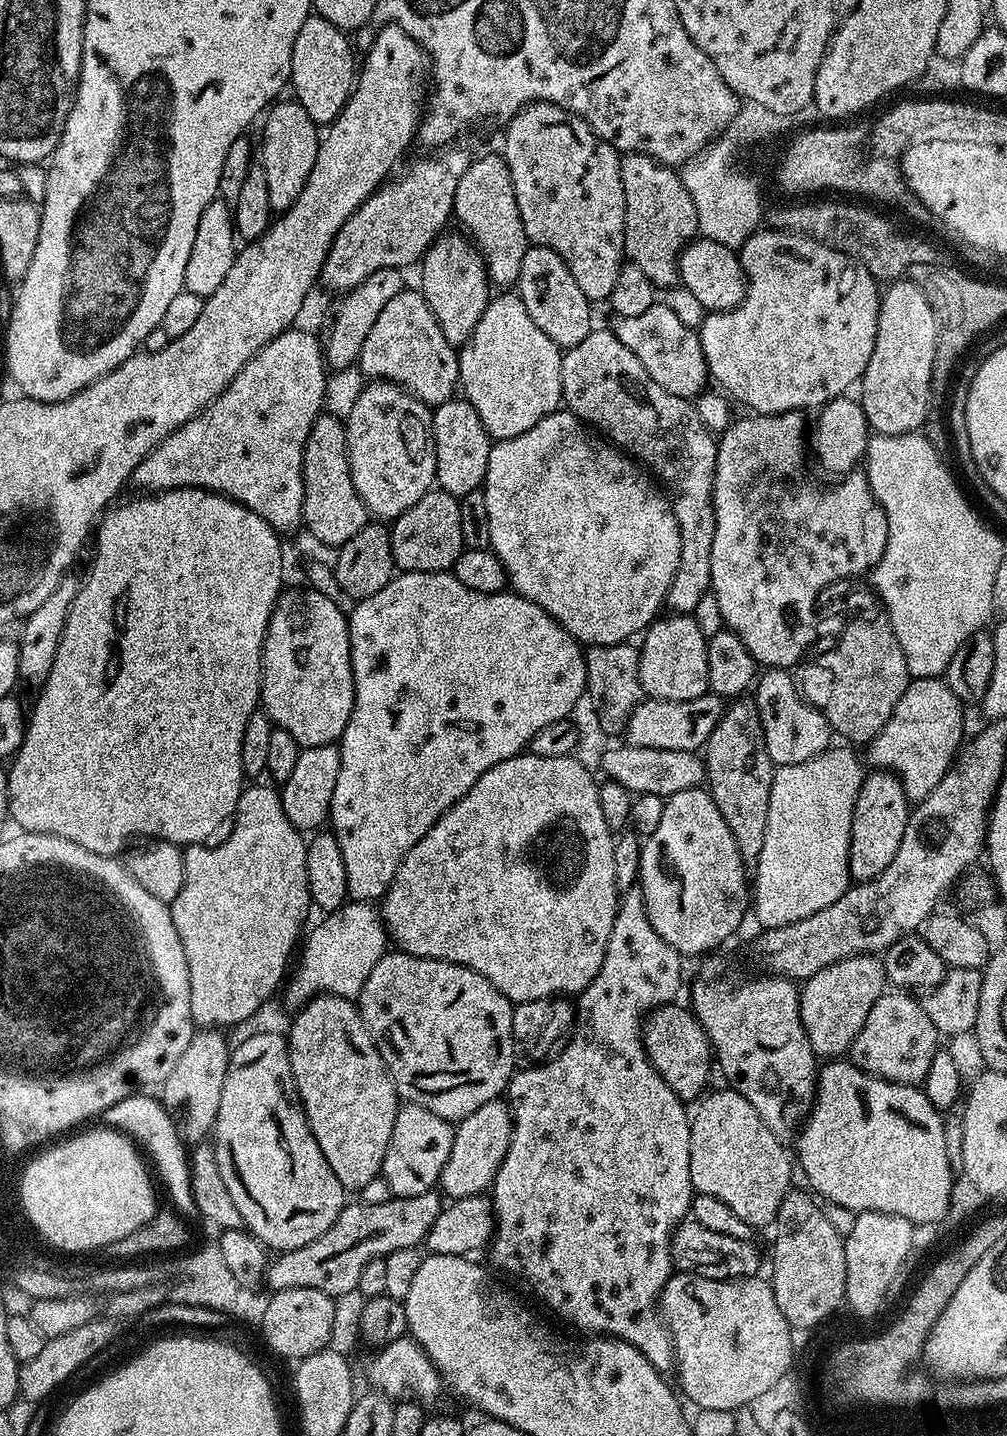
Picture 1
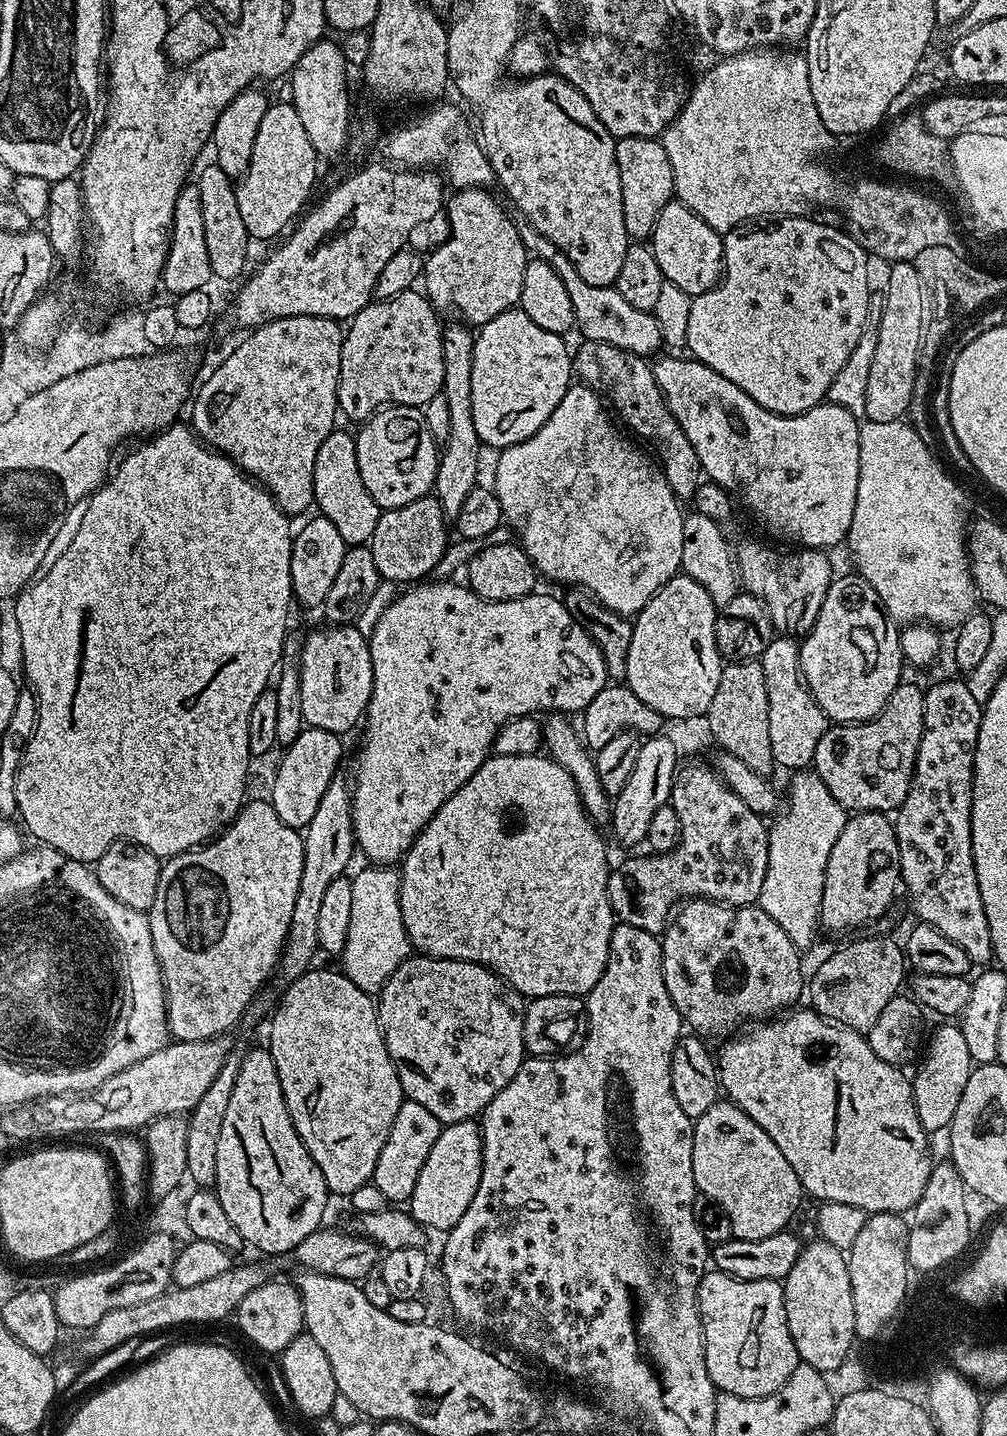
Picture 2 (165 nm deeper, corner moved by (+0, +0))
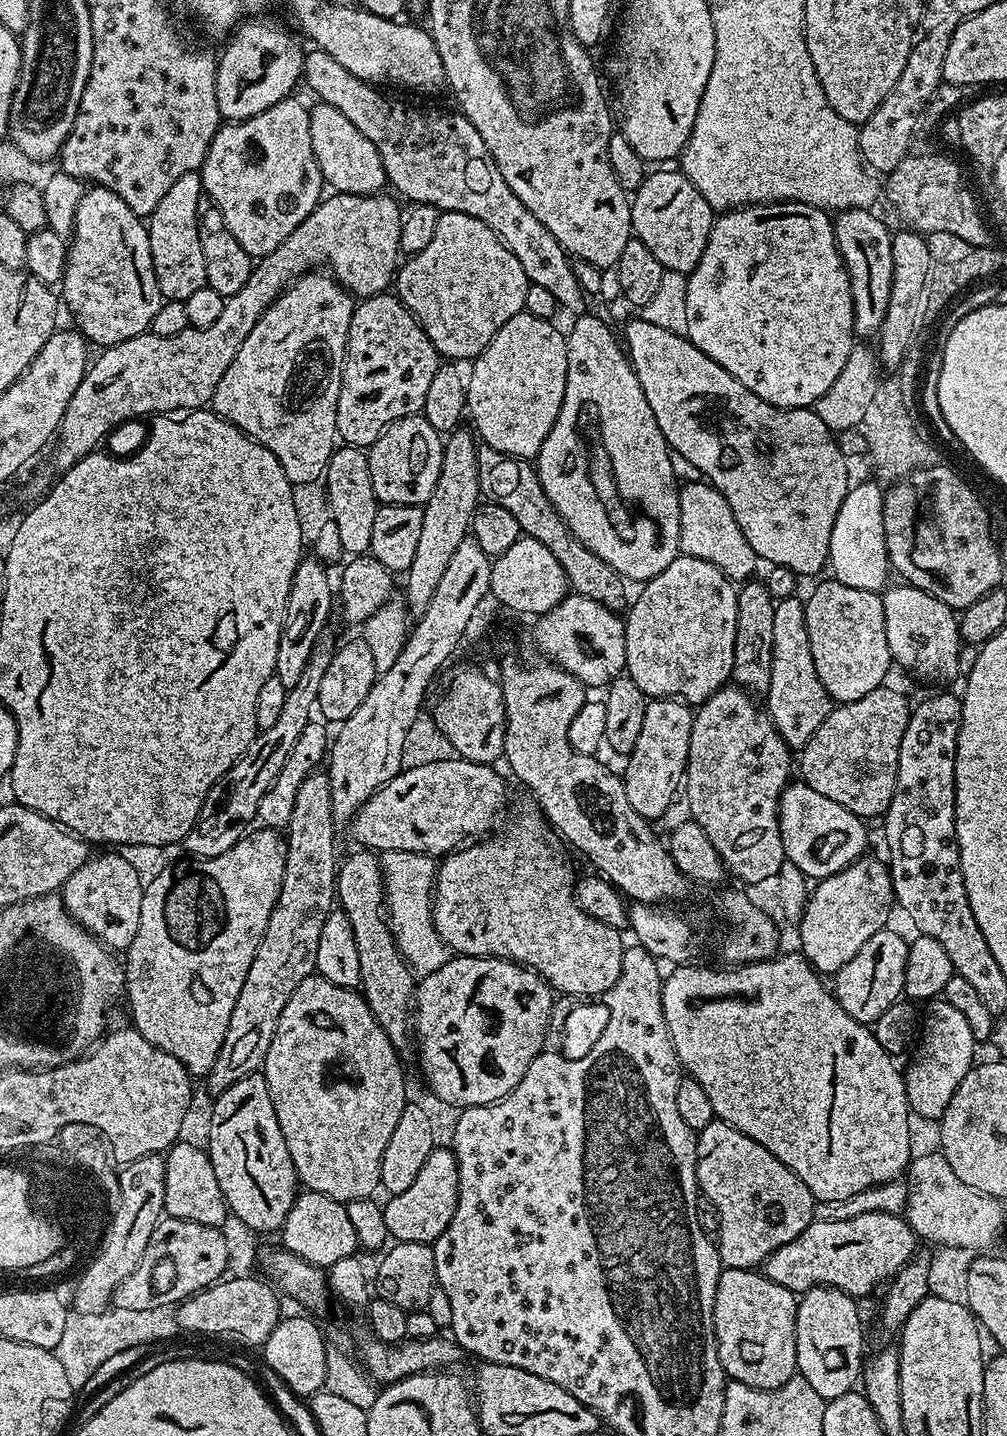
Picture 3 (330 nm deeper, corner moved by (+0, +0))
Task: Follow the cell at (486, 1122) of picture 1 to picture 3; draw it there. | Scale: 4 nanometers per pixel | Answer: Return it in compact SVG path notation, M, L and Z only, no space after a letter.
M437 1146L430 1158L418 1170L418 1178L401 1196L392 1196L389 1204L383 1205L386 1230L393 1241L401 1244L418 1242L432 1244L450 1226L454 1210L458 1206L458 1162L451 1147Z

